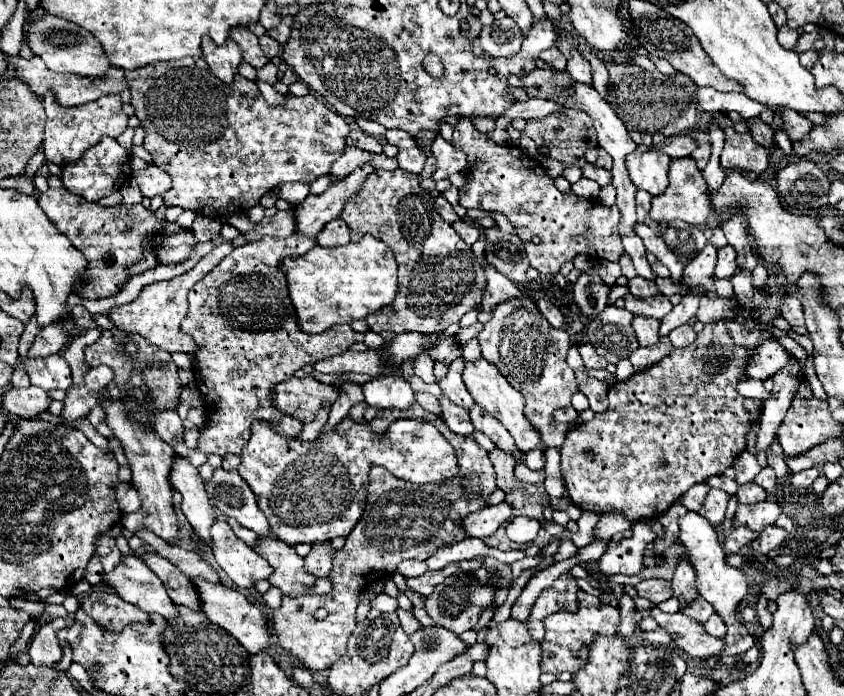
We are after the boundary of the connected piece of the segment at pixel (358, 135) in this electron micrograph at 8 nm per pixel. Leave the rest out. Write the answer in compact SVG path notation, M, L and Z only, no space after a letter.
M352 130L346 138L346 146L354 146L366 152L382 152L382 144L374 136L368 136L362 130Z

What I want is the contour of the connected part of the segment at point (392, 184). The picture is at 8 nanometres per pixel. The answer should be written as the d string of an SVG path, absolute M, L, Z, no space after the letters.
M402 168L394 172L372 172L356 196L344 204L340 218L348 224L352 242L370 234L388 244L396 256L396 298L366 318L368 328L386 342L392 342L394 336L404 332L442 334L466 312L480 306L486 290L484 268L476 262L474 254L468 252L470 246L436 212L432 194L420 188L416 174Z

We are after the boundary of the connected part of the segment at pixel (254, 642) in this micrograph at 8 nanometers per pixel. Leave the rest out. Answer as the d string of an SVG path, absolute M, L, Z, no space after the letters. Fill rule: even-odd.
M190 578L190 580L196 586L196 592L198 592L198 598L200 598L200 608L212 624L230 632L250 654L256 654L256 652L268 648L270 628L268 628L266 618L264 618L264 614L260 612L258 606L250 604L236 588L220 586L220 584L206 580L206 578Z

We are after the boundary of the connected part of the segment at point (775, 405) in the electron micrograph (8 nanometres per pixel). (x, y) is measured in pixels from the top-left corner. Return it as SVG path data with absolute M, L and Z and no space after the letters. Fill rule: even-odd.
M798 360L790 362L788 366L784 366L782 370L778 370L772 376L772 382L774 382L772 394L768 400L762 402L762 424L760 424L760 432L758 432L758 456L756 456L760 466L766 466L764 450L776 436L776 430L780 428L780 422L782 422L786 410L790 408L790 402L802 382L802 378L804 378L804 372L802 372L802 366Z

